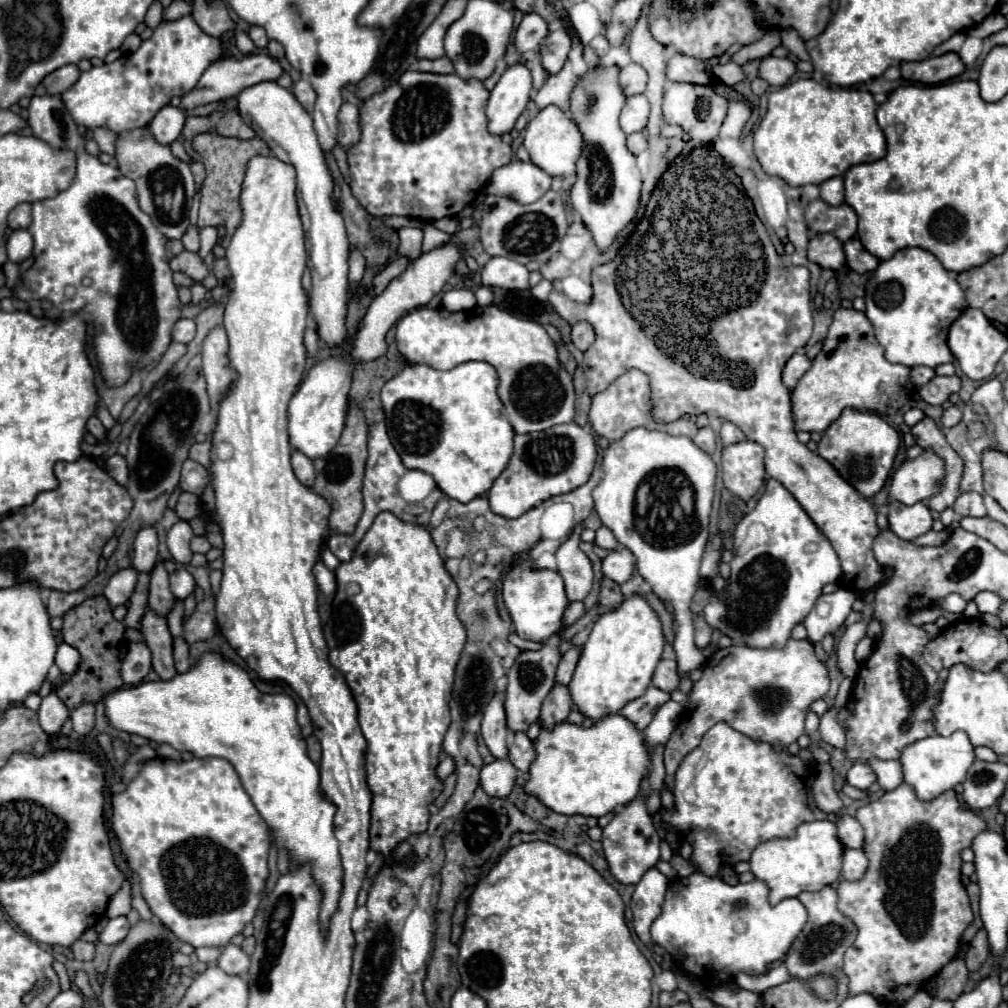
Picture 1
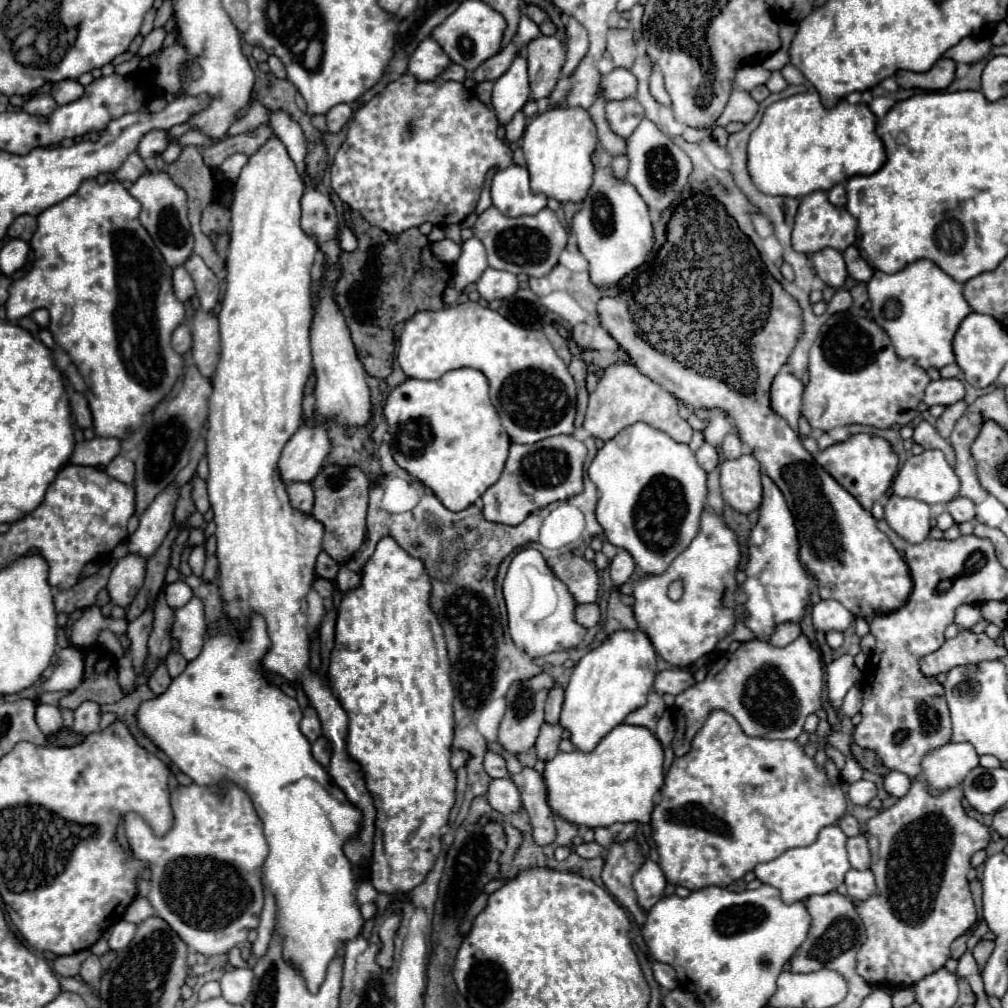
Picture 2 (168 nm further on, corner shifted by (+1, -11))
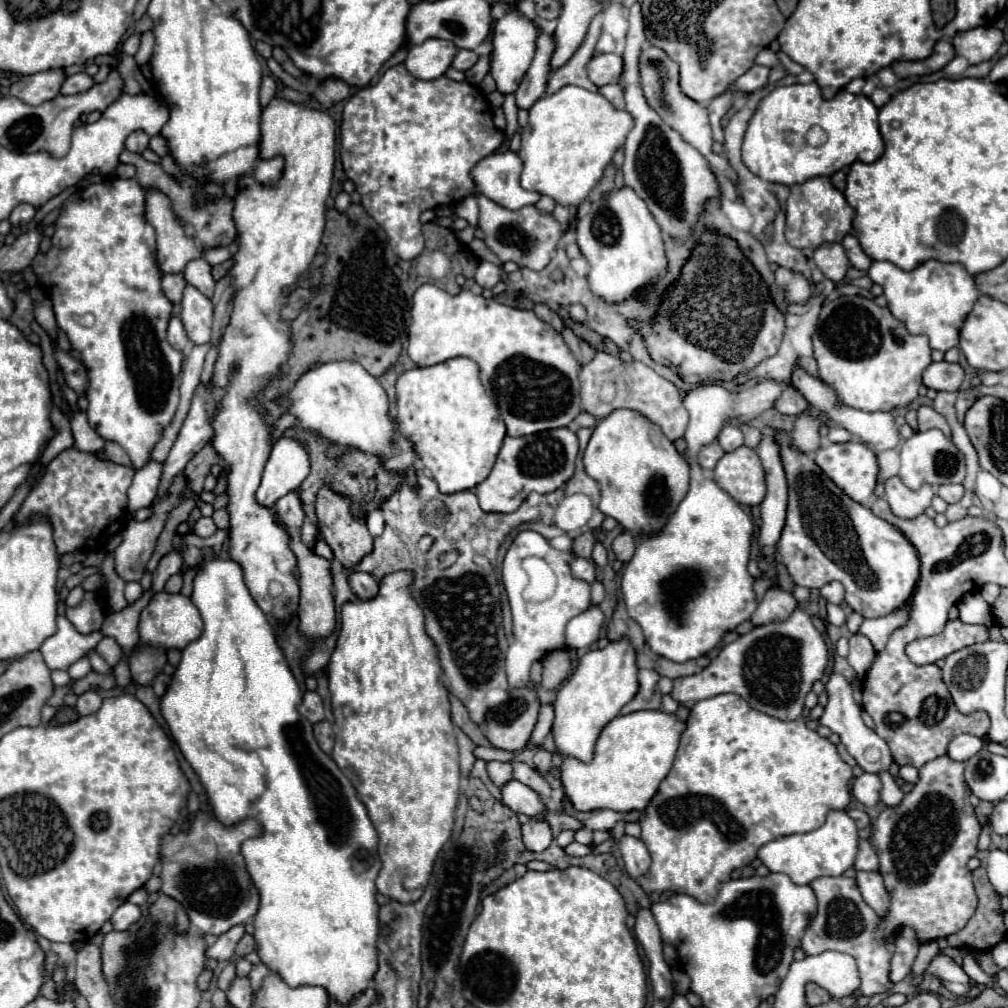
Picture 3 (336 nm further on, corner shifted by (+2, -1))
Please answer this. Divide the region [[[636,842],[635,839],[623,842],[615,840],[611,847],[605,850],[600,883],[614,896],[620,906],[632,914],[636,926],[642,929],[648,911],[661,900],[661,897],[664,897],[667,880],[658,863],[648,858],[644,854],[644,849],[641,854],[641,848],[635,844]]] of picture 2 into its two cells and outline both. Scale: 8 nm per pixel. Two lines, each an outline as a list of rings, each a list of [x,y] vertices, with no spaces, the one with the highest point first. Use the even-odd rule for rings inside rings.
[[[637,840],[614,841],[603,856],[603,867],[600,873],[602,886],[614,896],[616,902],[635,918],[636,926],[642,929],[648,911],[641,908],[635,891],[632,878],[642,861],[645,861],[644,849],[635,844]]]
[[[645,855],[645,861],[642,861],[637,872],[633,874],[632,885],[641,908],[649,911],[664,897],[667,880],[658,863]]]

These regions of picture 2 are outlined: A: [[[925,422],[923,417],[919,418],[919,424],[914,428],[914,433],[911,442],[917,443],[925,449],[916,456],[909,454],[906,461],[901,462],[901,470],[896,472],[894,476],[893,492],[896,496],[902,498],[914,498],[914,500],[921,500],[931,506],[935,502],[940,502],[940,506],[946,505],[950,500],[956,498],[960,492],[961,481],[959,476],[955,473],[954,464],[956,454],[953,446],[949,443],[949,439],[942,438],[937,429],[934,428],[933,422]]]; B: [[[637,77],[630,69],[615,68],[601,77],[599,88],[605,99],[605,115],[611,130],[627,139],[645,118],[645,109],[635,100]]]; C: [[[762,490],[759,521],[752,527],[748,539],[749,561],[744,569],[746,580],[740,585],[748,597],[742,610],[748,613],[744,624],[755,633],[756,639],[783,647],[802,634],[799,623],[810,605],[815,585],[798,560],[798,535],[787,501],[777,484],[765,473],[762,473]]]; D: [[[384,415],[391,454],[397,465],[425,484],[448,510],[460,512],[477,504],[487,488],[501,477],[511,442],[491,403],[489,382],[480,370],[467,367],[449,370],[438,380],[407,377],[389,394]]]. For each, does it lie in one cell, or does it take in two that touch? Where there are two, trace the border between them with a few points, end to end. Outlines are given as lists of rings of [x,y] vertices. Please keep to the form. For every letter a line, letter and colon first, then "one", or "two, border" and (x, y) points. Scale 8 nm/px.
A: two, border (925, 449), (938, 449), (953, 467)
B: two, border (633, 97), (629, 96), (606, 101)
C: two, border (798, 623), (793, 621), (779, 623), (768, 636), (768, 640)
D: one

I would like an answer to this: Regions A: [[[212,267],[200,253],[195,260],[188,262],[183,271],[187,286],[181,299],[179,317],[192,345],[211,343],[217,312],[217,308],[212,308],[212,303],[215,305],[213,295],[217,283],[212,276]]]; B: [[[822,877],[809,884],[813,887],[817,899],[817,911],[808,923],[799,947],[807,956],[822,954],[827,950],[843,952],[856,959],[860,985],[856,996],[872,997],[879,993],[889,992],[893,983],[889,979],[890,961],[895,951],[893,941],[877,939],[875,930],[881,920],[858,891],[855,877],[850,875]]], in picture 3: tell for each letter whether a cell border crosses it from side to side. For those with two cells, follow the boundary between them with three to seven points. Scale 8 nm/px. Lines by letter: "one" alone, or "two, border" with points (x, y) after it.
A: two, border (187, 285), (194, 285), (212, 300)
B: one

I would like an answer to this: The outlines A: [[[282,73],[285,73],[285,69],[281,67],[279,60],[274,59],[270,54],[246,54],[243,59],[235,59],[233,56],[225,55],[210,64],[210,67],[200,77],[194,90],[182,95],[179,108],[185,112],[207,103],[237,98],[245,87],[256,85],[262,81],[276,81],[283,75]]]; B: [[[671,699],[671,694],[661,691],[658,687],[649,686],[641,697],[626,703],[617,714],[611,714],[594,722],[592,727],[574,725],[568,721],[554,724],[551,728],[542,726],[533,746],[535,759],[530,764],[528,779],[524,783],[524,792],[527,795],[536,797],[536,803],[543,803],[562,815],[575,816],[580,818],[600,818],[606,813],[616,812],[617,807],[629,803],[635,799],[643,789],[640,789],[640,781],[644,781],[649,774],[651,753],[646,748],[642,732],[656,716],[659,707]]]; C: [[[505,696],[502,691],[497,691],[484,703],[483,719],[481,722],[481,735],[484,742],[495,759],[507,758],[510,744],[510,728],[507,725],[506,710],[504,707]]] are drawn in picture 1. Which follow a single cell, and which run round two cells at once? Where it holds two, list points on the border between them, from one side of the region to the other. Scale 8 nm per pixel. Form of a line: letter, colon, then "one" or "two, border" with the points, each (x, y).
A: one
B: two, border (617, 714), (621, 714), (641, 732)
C: one

